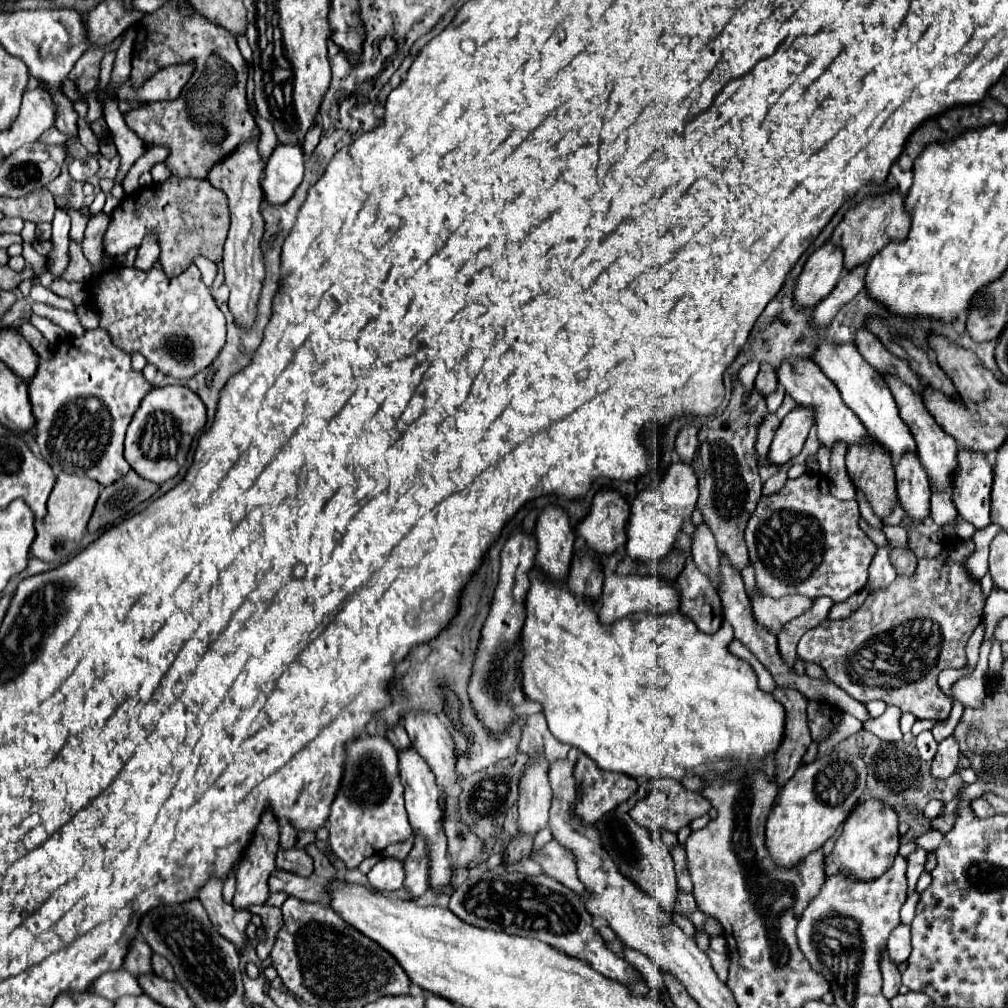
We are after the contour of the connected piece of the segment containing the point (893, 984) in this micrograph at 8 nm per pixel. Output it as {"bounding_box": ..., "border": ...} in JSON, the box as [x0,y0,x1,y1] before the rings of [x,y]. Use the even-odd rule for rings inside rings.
{"bounding_box":[880,949,900,999],"border":[[[884,949],[882,951],[882,957],[880,957],[880,965],[882,965],[882,975],[884,975],[884,987],[882,987],[882,993],[886,995],[886,999],[892,999],[898,989],[900,989],[900,971],[896,967],[896,963],[888,957],[888,951]]]}

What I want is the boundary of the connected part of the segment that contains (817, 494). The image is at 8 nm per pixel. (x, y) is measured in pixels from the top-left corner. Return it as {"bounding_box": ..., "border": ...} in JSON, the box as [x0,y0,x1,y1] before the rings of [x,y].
{"bounding_box":[746,471,876,600],"border":[[[806,471],[798,479],[788,479],[784,487],[774,495],[762,495],[756,511],[750,515],[746,525],[746,547],[750,561],[756,569],[756,583],[772,597],[800,593],[810,599],[829,597],[846,600],[858,593],[868,579],[868,567],[876,553],[876,545],[858,527],[860,509],[856,501],[838,501],[830,493],[828,477],[824,473]]]}

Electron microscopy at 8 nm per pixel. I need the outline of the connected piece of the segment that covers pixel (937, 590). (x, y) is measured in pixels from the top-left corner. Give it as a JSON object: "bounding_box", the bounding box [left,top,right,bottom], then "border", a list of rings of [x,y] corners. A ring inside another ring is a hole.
{"bounding_box":[798,539,986,719],"border":[[[960,539],[958,543],[944,541],[944,551],[938,557],[920,559],[912,577],[896,577],[886,591],[868,593],[866,601],[850,617],[840,621],[826,619],[822,625],[806,631],[798,643],[798,657],[802,661],[820,665],[834,685],[842,687],[842,691],[860,703],[880,699],[886,705],[894,705],[900,711],[912,713],[916,719],[948,719],[952,711],[952,699],[940,691],[936,679],[946,667],[966,667],[966,641],[982,621],[982,609],[986,601],[980,583],[970,577],[964,567],[972,553],[972,539]],[[868,669],[882,675],[874,677],[872,685],[868,685]]]}

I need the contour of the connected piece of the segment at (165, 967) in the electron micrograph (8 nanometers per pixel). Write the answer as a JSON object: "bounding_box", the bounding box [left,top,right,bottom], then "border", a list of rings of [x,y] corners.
{"bounding_box":[152,955,174,979],"border":[[[152,955],[152,971],[158,975],[158,977],[164,977],[164,979],[174,979],[174,971],[172,971],[172,965],[162,957],[162,955]]]}

